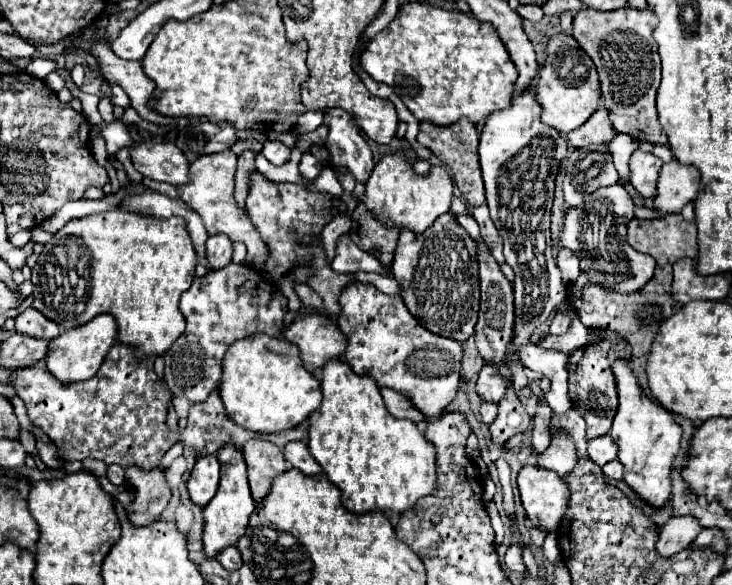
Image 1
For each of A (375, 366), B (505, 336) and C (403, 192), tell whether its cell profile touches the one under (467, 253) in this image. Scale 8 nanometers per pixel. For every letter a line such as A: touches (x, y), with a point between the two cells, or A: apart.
A: touches (425, 327)
B: touches (479, 288)
C: touches (427, 227)

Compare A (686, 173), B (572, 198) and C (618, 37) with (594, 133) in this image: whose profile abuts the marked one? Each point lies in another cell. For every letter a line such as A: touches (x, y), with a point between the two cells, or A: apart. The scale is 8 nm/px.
A: apart
B: touches (589, 146)
C: touches (609, 117)

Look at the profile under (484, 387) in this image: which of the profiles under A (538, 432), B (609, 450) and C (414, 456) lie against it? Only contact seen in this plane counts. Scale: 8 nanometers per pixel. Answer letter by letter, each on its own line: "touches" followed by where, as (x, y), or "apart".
A: apart
B: apart
C: apart

